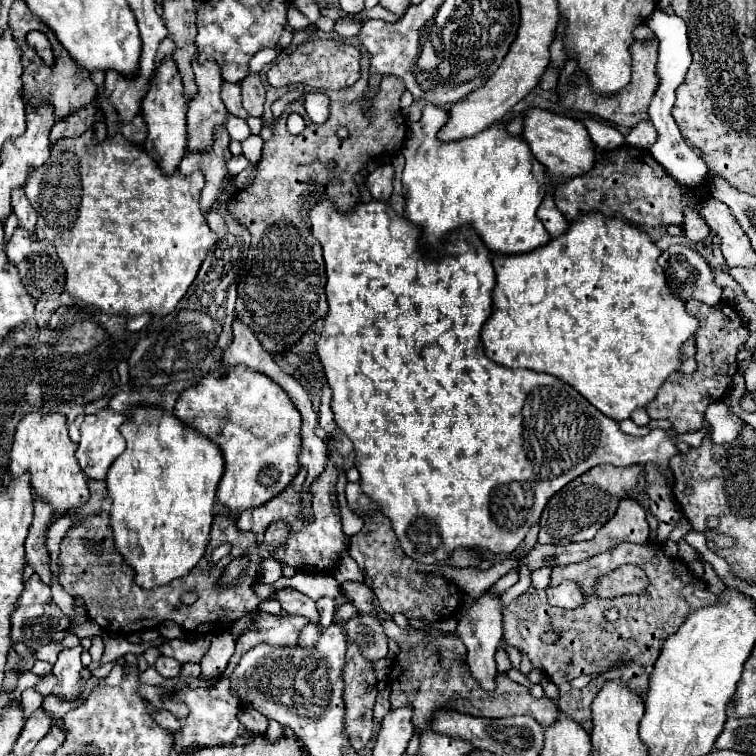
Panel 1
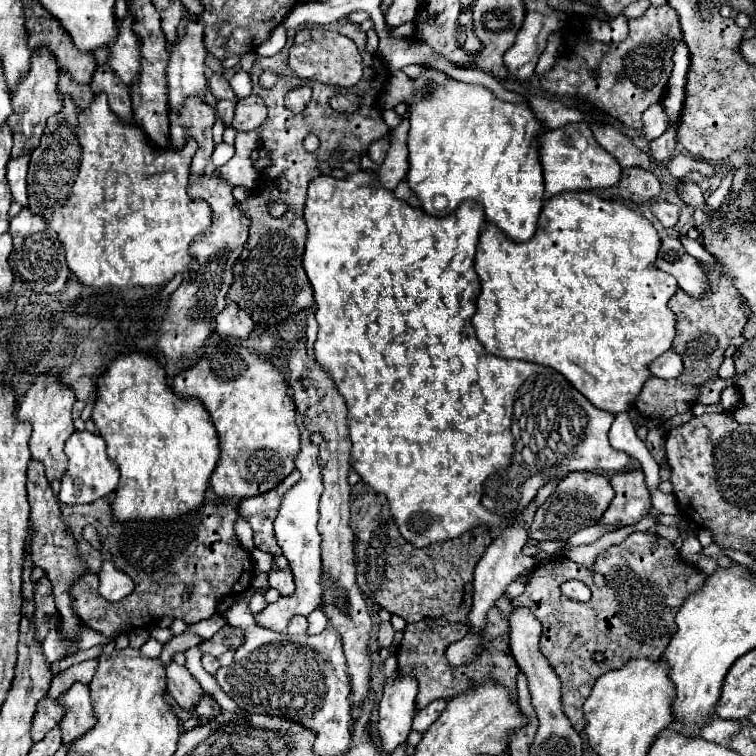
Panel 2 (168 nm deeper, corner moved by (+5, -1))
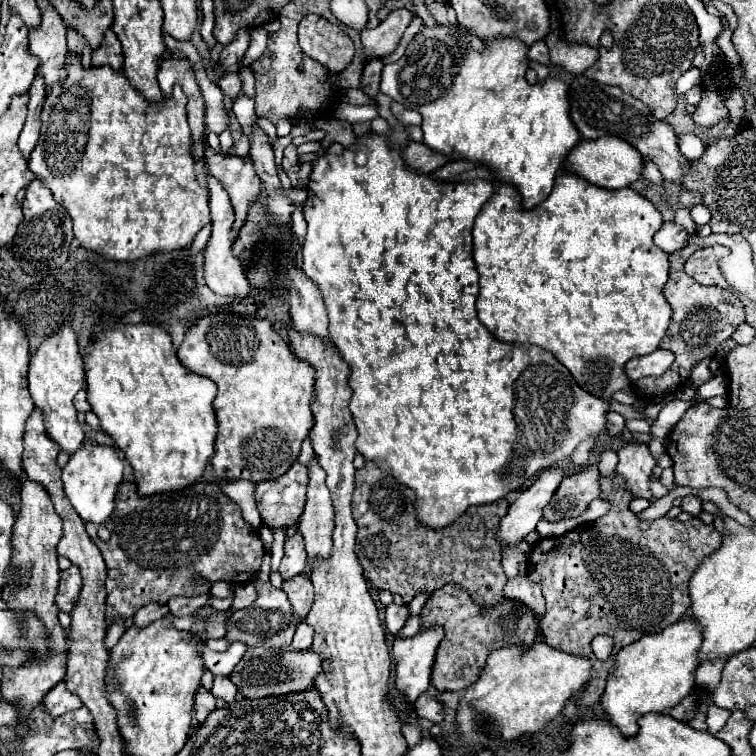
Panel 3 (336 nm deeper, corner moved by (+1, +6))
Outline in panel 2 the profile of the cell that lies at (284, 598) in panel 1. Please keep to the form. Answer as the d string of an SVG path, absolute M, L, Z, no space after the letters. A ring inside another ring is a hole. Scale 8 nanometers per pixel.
M273 569L269 573L269 583L273 589L277 589L281 595L291 595L293 593L293 573L287 569Z

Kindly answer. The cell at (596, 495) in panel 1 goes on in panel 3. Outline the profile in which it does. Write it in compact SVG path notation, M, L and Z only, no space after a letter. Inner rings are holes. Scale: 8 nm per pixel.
M595 464L565 476L551 502L545 506L543 520L559 522L565 518L579 518L589 508L589 504L601 496L599 478L601 474Z

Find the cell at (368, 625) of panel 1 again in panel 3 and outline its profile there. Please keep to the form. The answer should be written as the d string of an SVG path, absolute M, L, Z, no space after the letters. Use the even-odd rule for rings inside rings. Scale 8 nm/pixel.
M397 604L387 606L385 624L387 624L387 630L391 634L397 634L403 628L403 624L407 622L407 618L409 618L409 612L407 612L407 606L405 604L403 606L397 606Z

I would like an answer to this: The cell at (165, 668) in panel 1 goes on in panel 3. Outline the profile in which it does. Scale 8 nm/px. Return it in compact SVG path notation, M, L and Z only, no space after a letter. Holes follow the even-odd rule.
M201 686L199 692L197 692L197 696L195 696L193 716L197 718L199 724L203 724L205 718L207 718L207 714L209 714L211 710L215 710L215 696L211 694L211 690L207 690L207 688Z

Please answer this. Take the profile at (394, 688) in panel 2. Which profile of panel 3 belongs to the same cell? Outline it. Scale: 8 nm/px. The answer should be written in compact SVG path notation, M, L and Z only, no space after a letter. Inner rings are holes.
M433 628L429 632L419 632L413 638L397 638L393 642L393 656L397 662L395 688L411 706L429 688L435 650L441 638L441 628Z

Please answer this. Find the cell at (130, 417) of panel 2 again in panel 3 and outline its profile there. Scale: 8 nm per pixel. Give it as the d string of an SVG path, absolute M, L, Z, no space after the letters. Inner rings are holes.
M107 322L95 332L95 342L87 348L83 362L91 410L97 414L101 428L115 440L117 448L123 450L125 460L131 464L137 494L153 496L157 492L173 492L195 484L213 456L217 438L217 418L211 406L217 394L215 382L185 370L171 346L171 336L153 324Z

